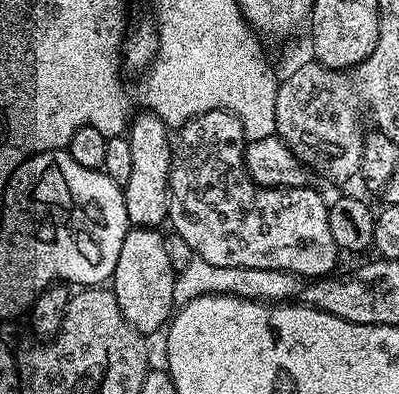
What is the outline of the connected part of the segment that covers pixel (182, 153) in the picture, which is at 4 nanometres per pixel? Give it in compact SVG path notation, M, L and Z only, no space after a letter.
M209 111L208 113L204 113L203 115L197 115L195 119L190 119L185 123L184 126L177 128L176 138L172 143L172 150L174 153L174 160L170 163L170 213L168 216L168 223L171 227L173 234L179 235L180 237L184 237L184 241L188 241L188 245L191 249L194 250L195 256L197 258L203 259L204 261L208 261L208 265L220 265L221 267L251 267L252 269L284 269L285 271L291 271L292 273L296 273L297 275L303 277L310 276L318 276L325 277L331 272L335 270L334 267L338 263L338 258L340 258L340 252L338 250L338 246L336 245L336 241L332 241L332 228L328 225L328 213L330 212L330 208L328 206L327 200L322 200L320 196L317 195L316 192L313 191L313 186L307 185L305 187L258 187L255 183L250 179L250 174L246 172L246 153L245 146L248 140L246 135L242 133L242 126L240 125L240 121L231 113L230 111Z

